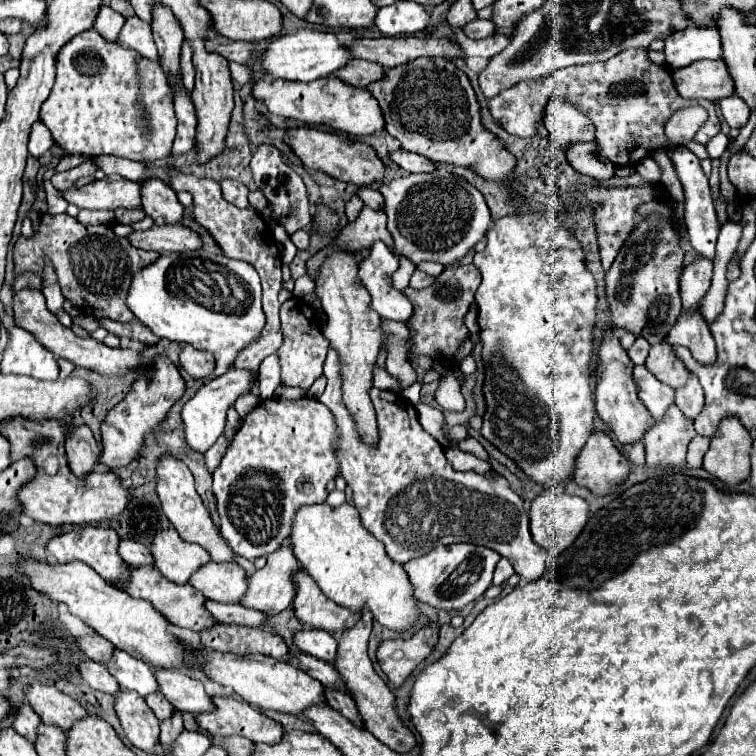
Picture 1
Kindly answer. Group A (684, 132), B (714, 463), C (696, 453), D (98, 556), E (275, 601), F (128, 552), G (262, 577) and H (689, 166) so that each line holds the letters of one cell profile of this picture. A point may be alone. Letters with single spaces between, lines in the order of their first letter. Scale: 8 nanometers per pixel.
A
B
C
D
E G
F
H

